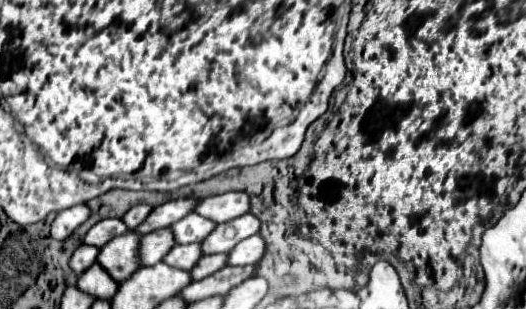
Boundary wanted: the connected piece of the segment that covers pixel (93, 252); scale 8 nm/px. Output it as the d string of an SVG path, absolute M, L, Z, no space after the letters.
M79 245L75 249L75 253L71 255L71 269L81 275L87 267L91 267L97 259L97 247L91 247L91 245Z

